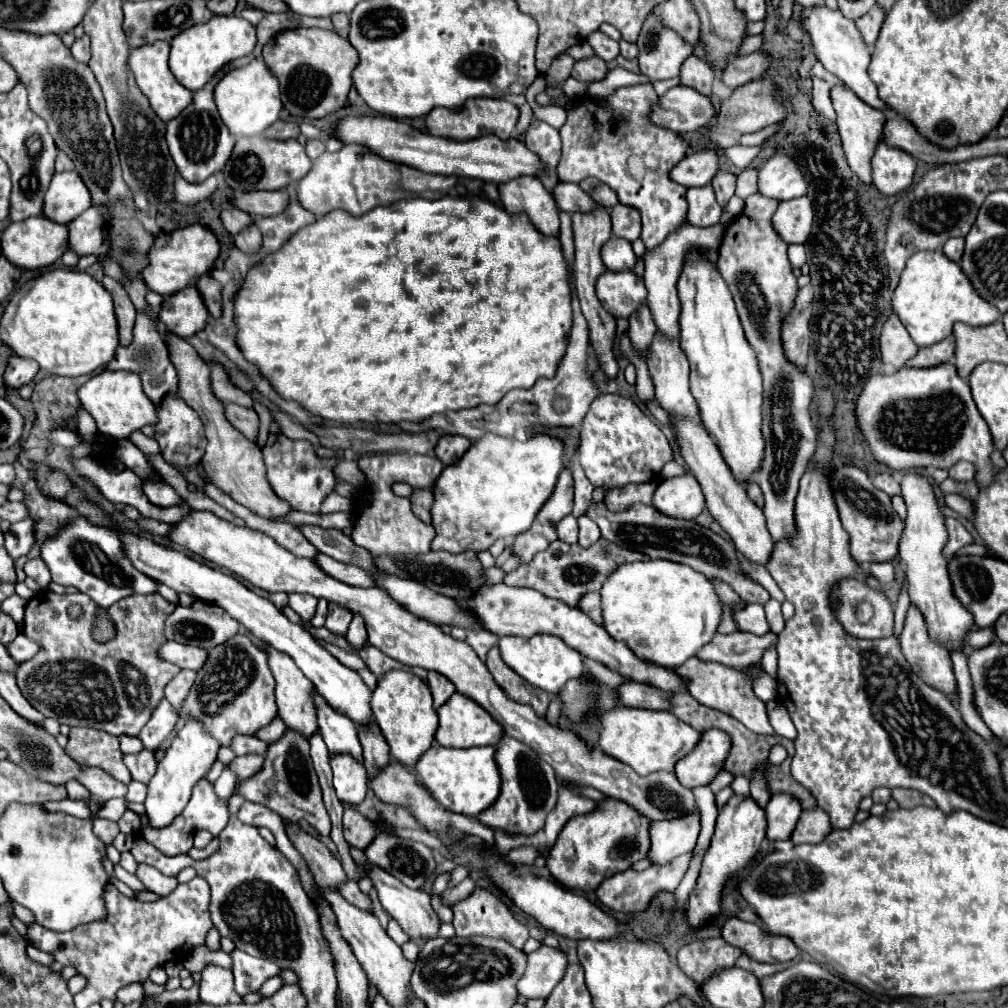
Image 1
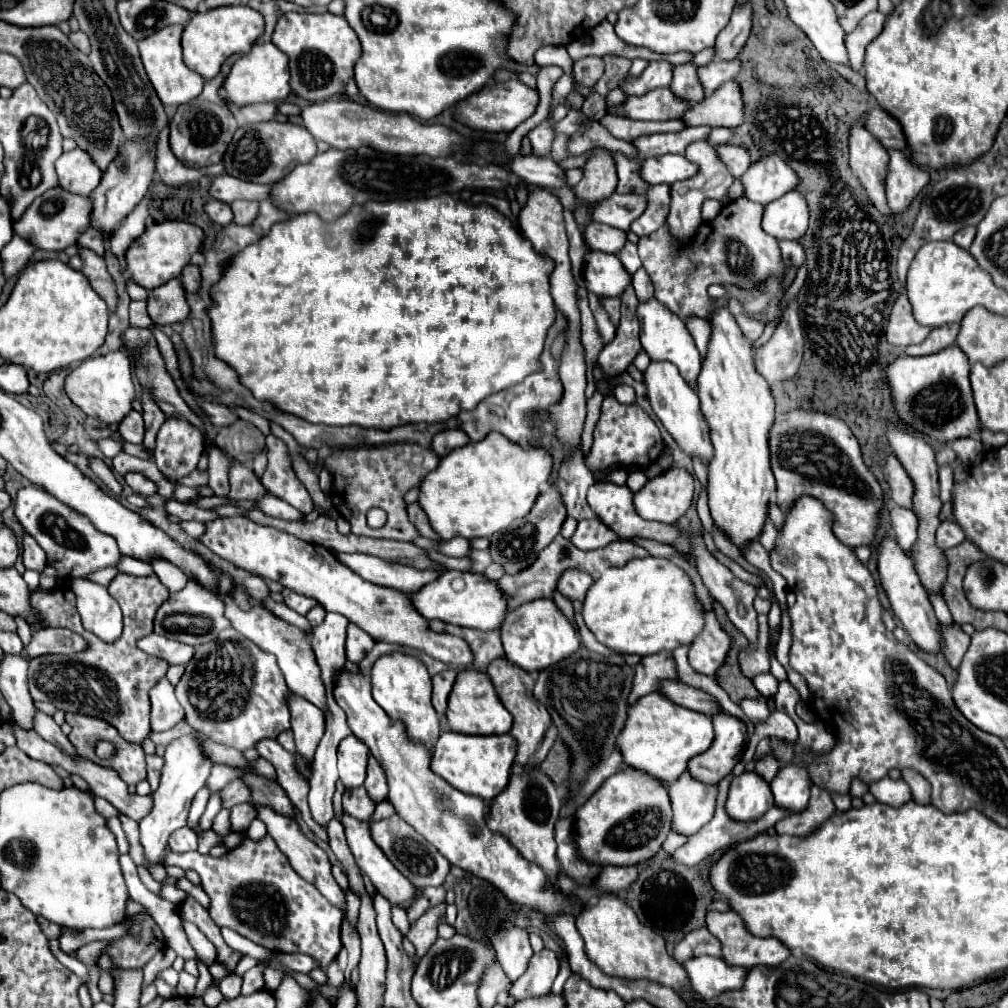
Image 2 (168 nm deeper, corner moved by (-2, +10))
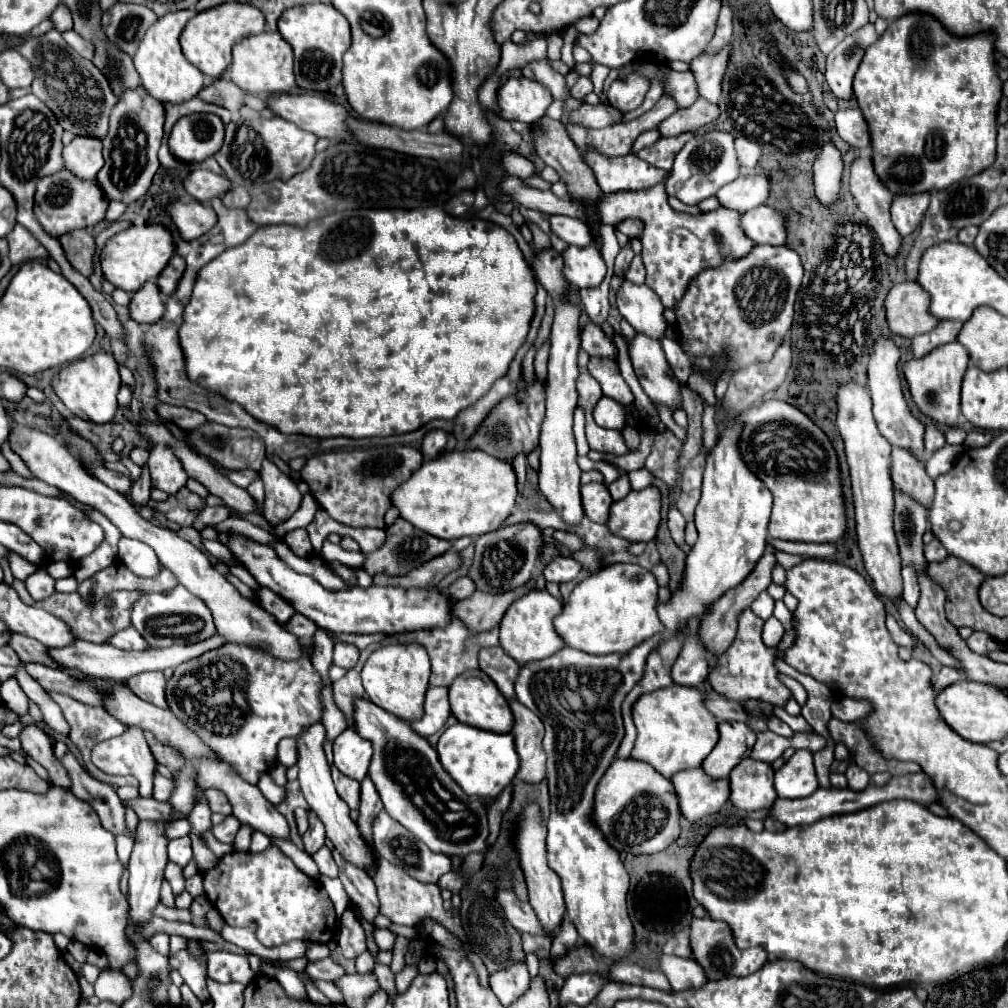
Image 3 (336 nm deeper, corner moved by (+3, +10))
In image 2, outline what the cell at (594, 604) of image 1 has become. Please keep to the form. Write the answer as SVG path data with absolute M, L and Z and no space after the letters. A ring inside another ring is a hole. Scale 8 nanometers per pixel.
M568 568L564 574L558 578L558 590L570 598L570 600L580 600L586 596L586 590L592 586L592 576L586 574L586 570L580 568Z

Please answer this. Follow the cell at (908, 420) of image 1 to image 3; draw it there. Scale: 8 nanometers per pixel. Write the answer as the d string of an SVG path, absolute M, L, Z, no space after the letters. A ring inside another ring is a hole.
M951 342L945 346L935 348L925 358L913 358L903 364L903 376L907 380L909 392L913 402L917 404L919 412L927 418L935 420L937 424L955 426L961 414L961 380L969 366L969 354L959 342Z

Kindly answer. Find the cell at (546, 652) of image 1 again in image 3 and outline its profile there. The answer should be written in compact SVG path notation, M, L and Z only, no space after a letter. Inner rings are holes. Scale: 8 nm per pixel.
M533 588L529 594L517 598L505 612L501 626L499 626L499 644L501 648L513 658L517 660L519 666L523 666L525 662L533 662L533 660L541 660L541 658L549 658L551 654L555 654L557 650L561 650L565 646L565 642L561 642L561 636L557 634L557 630L553 630L553 618L561 612L561 604L557 598L553 598L547 590L537 590Z

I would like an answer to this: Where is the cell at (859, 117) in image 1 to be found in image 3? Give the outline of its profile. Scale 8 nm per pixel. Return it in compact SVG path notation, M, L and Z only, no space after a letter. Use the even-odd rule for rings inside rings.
M859 156L853 160L851 194L857 200L859 210L867 216L869 224L877 232L883 250L889 256L895 256L901 246L901 234L897 234L889 216L893 194L889 194L889 190L881 186L881 178L877 178L877 172L873 170L871 156Z

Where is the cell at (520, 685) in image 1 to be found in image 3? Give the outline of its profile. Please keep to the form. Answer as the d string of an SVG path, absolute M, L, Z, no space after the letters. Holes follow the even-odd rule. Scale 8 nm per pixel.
M517 698L509 700L509 706L515 718L511 732L515 736L515 748L519 754L517 778L525 782L541 782L545 778L545 750L541 746L543 722Z

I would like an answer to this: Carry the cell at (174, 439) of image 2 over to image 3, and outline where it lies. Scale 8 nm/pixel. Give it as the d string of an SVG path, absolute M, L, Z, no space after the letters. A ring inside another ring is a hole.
M153 446L149 450L149 470L153 486L169 494L175 494L187 482L185 468L177 458L173 458L173 450L169 450L169 446Z

